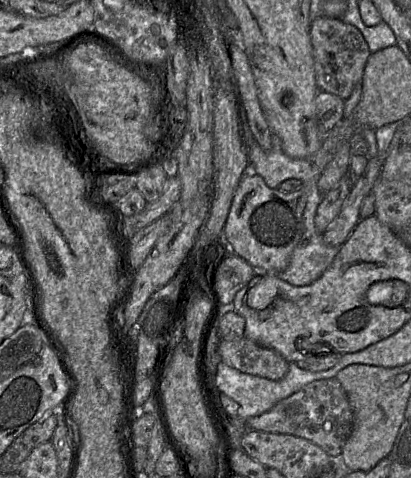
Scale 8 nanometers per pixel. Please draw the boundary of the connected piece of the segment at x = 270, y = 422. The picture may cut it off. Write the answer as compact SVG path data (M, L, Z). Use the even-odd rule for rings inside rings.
M333 377L308 383L270 410L251 417L246 422L248 429L305 438L334 459L340 459L343 446L352 431L353 411L340 382Z

